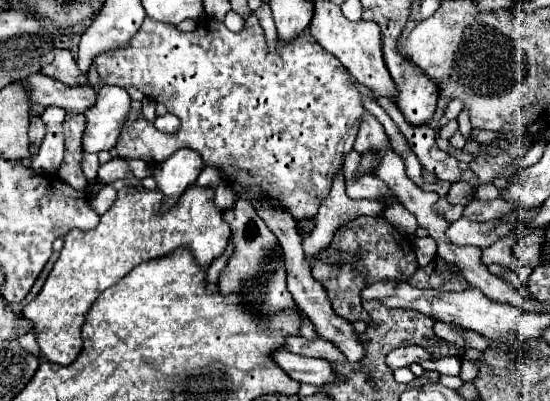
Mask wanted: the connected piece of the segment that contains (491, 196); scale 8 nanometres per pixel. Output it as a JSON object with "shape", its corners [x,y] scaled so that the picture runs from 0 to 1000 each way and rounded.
{"shape":[[[867,459],[860,469],[860,489],[875,499],[898,499],[911,491],[909,476],[898,459]]]}

